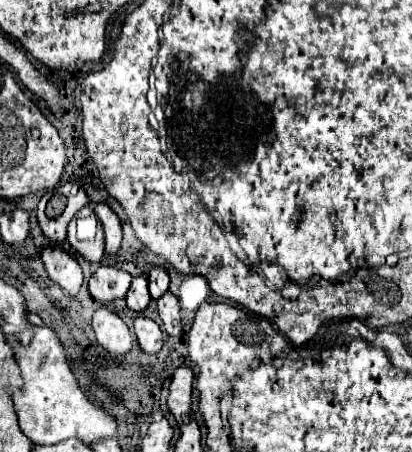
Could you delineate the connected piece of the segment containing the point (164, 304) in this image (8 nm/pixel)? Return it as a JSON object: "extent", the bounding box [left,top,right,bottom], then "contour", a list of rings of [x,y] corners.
{"extent":[158,291,182,337],"contour":[[[168,291],[158,299],[158,315],[162,319],[164,331],[170,337],[178,337],[182,333],[182,321],[180,321],[180,305],[178,299]]]}

